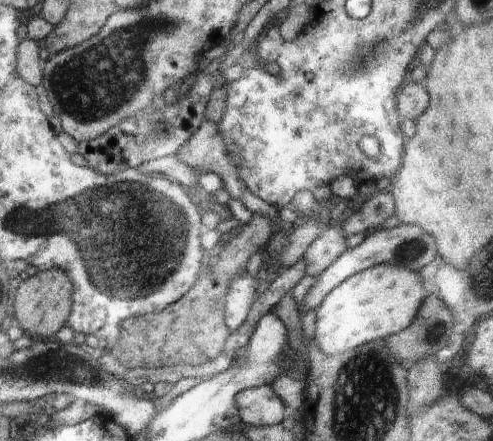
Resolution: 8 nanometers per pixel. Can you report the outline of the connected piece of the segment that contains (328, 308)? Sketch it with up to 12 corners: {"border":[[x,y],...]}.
{"border":[[372,266],[317,306],[313,340],[327,356],[413,322],[419,274]]}

